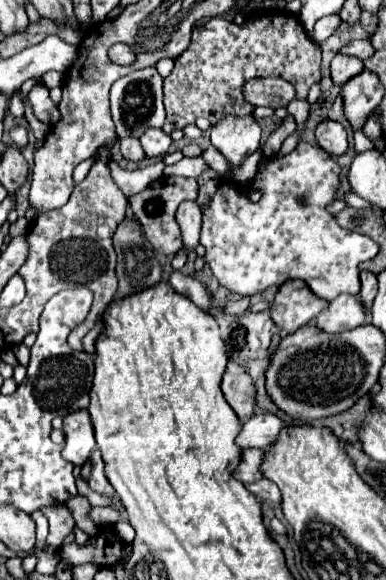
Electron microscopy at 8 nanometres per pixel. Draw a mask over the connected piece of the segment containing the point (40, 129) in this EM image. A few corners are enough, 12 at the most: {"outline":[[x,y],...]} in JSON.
{"outline":[[25,98],[25,118],[29,120],[35,140],[41,142],[47,134],[43,122],[39,122]]}

